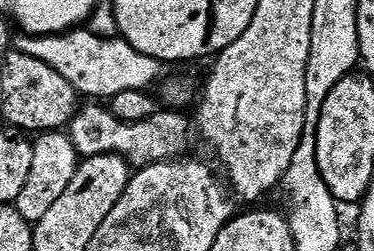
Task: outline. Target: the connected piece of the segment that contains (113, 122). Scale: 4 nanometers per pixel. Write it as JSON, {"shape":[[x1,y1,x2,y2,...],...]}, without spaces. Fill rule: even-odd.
{"shape":[[83,106,75,115,68,128,72,145,78,150,79,156,121,155,131,168,151,167,153,163,164,163,179,158,182,146,186,143,186,119,181,110,158,109,152,117,135,123,122,123,109,106]]}

